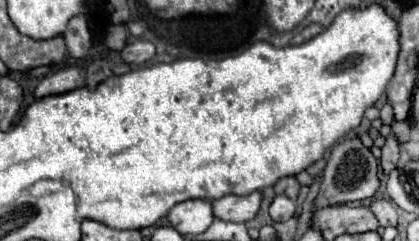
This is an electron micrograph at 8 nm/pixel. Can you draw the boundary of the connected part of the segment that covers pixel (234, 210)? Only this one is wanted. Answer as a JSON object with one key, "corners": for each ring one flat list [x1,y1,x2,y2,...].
{"corners":[[261,192,247,196,223,196,211,202,213,216,225,222,247,222,251,220,261,206]]}

